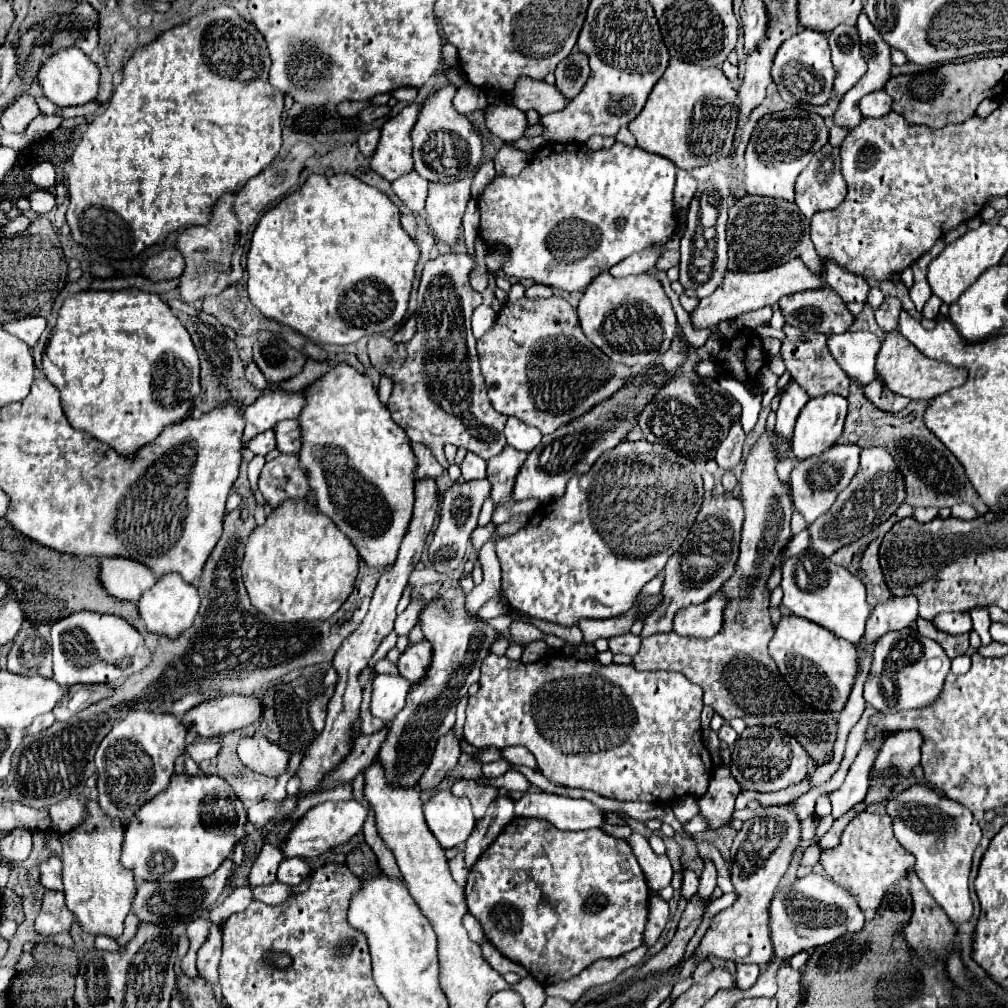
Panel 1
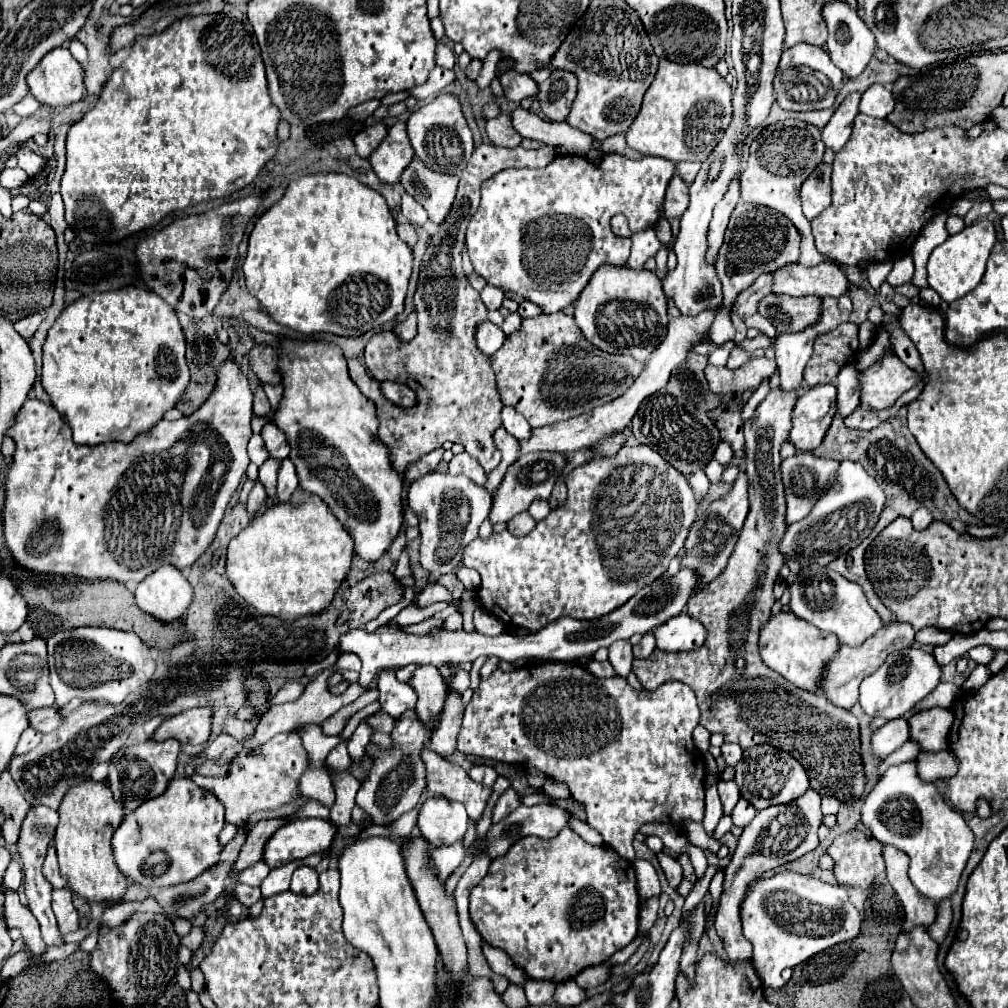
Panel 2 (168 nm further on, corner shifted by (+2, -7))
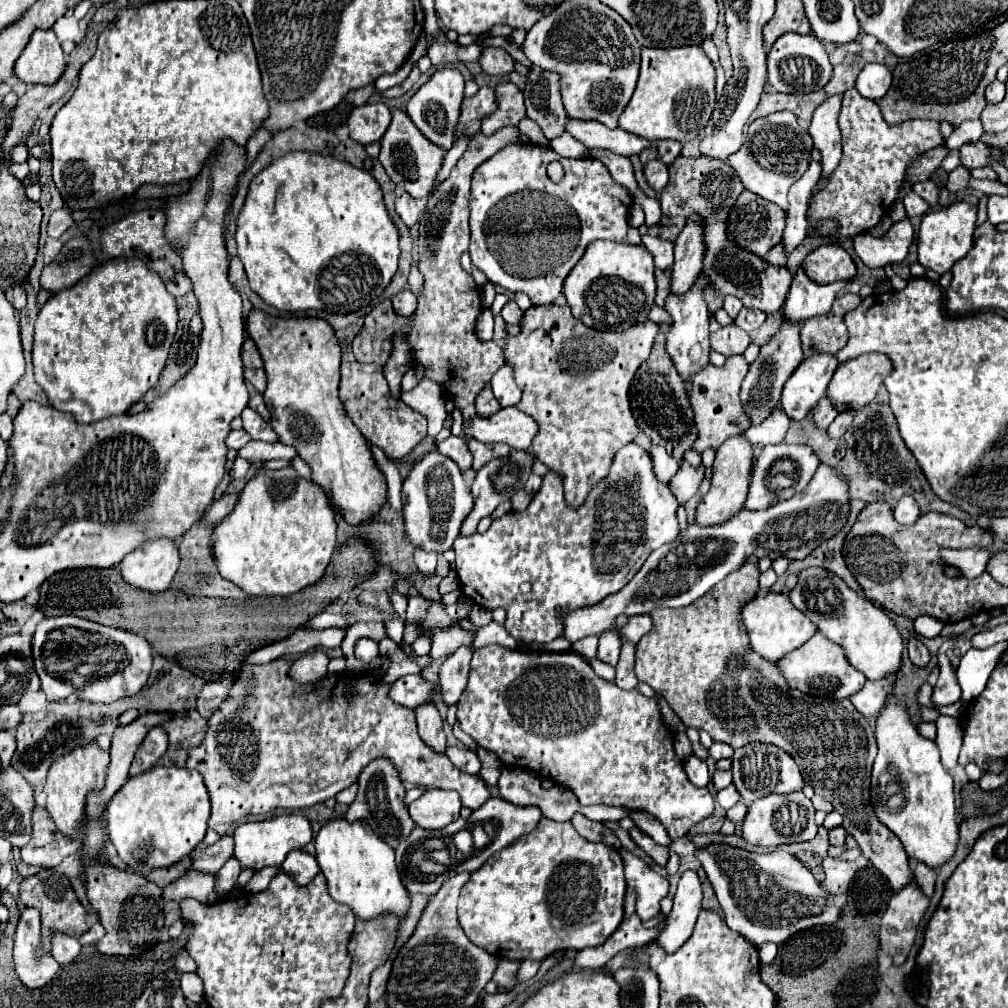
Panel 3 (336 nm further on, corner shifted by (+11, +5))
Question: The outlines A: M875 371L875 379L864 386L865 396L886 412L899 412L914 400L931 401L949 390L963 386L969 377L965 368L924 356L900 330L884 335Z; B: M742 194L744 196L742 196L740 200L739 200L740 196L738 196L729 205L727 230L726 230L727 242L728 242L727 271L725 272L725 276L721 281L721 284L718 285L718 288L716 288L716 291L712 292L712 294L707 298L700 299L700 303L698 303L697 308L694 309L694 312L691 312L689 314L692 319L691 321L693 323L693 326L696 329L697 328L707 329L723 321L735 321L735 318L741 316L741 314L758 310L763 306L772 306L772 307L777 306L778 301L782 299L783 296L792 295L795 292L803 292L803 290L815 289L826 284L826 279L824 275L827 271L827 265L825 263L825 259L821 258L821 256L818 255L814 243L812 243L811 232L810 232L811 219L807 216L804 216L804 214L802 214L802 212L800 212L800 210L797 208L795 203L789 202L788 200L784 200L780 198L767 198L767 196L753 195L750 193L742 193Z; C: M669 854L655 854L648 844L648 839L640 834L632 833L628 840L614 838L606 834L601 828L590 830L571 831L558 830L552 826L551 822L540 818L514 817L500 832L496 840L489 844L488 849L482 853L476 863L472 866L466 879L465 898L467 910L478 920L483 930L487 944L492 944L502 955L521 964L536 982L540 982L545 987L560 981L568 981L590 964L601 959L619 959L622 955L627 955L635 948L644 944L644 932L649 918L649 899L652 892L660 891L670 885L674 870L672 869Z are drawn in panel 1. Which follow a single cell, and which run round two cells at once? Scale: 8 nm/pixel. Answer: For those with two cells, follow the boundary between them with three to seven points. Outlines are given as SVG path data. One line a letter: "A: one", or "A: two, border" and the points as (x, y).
A: two, border (876, 376), (889, 389), (911, 400)
B: two, border (727, 270), (761, 271), (785, 263), (790, 259), (798, 258), (809, 271), (823, 276)
C: two, border (627, 840), (644, 874), (646, 883), (652, 891)

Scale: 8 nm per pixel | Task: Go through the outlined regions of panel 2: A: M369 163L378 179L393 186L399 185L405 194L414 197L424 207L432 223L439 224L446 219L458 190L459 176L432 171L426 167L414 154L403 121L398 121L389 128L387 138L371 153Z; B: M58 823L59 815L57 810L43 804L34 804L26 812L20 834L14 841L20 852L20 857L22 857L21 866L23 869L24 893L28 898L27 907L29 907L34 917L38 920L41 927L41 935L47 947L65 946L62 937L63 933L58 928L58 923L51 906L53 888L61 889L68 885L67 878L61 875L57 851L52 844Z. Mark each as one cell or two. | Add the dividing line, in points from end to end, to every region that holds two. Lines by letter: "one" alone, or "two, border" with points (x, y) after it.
A: two, border (414, 154), (399, 174), (398, 184)
B: two, border (51, 842), (46, 848), (45, 856), (42, 859), (41, 872), (53, 887)

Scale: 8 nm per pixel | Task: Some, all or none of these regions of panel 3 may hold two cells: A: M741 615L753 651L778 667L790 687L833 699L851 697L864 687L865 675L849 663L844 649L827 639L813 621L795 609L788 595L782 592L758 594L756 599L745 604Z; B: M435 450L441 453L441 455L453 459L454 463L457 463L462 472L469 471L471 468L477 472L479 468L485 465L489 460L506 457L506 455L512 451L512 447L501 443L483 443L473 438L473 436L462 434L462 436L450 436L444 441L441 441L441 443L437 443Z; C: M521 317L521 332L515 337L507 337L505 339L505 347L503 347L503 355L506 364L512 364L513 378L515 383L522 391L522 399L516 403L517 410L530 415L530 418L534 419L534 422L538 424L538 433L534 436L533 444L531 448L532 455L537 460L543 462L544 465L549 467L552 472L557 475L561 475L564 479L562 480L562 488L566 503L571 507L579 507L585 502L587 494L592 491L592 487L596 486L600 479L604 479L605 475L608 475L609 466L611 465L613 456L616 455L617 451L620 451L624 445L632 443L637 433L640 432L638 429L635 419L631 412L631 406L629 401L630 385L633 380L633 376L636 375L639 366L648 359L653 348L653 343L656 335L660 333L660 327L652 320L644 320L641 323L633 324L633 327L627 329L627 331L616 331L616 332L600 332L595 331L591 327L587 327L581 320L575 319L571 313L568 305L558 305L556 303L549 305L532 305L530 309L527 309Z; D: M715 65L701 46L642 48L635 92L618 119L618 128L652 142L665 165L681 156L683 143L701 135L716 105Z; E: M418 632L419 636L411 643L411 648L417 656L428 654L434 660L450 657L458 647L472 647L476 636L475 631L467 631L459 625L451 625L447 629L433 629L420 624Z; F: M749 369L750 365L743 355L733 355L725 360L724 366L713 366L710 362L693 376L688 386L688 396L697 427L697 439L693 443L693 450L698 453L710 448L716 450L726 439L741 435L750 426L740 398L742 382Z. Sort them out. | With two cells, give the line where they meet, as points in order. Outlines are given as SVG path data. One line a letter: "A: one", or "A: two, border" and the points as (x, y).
A: two, border (817, 629), (805, 642), (785, 654), (774, 664)
B: two, border (463, 436), (471, 454), (472, 467)
C: one
D: two, border (653, 143), (656, 140), (674, 139), (682, 144)
E: two, border (419, 635), (424, 634), (430, 641), (428, 654)
F: one

